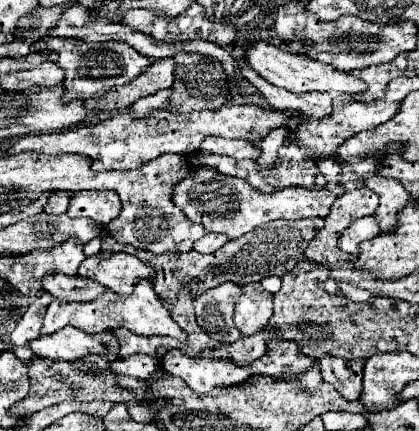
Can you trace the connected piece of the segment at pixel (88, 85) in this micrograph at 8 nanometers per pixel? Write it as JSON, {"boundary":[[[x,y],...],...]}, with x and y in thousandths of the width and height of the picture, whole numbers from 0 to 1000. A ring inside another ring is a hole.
{"boundary":[[[100,86],[81,100],[81,114],[119,114],[138,123],[138,151],[158,165],[158,211],[177,211],[181,220],[200,220],[191,230],[239,225],[272,197],[310,193],[344,155],[353,155],[358,137],[320,118],[310,104],[291,95],[258,95],[258,100],[205,100],[191,90],[153,90],[153,86]]]}

